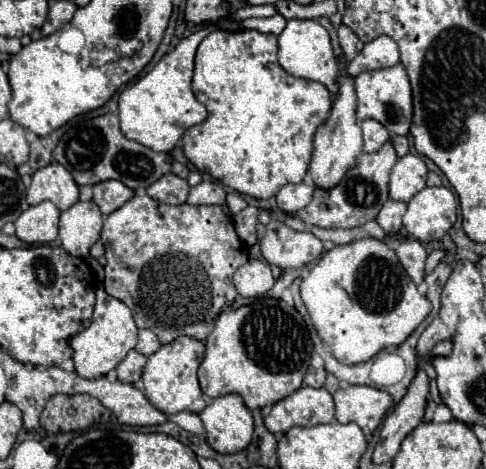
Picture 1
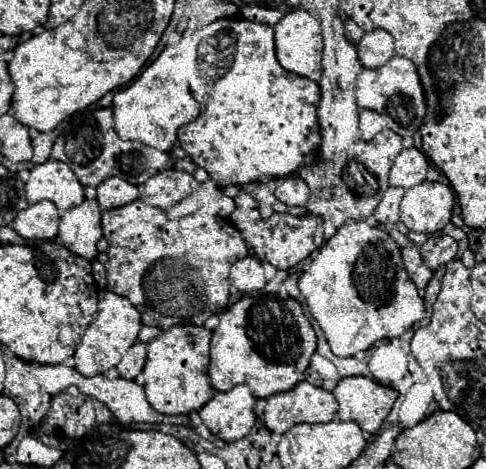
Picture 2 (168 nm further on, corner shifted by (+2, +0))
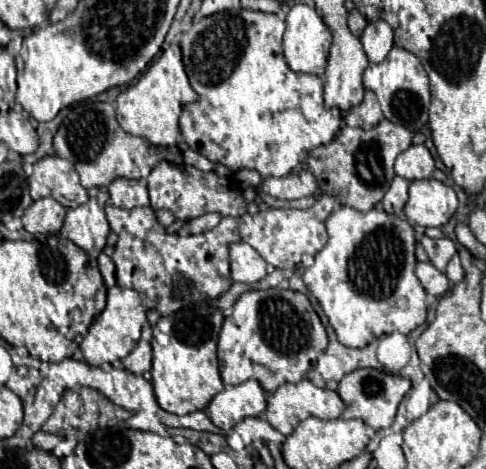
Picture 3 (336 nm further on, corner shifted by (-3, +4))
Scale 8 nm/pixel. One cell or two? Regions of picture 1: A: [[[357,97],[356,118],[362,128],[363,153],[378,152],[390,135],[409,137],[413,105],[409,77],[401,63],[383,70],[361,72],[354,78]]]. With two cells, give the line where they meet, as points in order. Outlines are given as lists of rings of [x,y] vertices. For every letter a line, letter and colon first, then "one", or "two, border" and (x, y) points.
A: two, border (359, 122), (367, 118), (376, 119), (390, 134)

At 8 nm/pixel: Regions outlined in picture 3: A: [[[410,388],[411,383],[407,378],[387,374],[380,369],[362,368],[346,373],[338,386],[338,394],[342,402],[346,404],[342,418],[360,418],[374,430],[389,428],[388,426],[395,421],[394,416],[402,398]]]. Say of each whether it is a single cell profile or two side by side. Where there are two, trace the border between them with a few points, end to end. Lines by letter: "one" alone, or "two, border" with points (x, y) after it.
A: one

